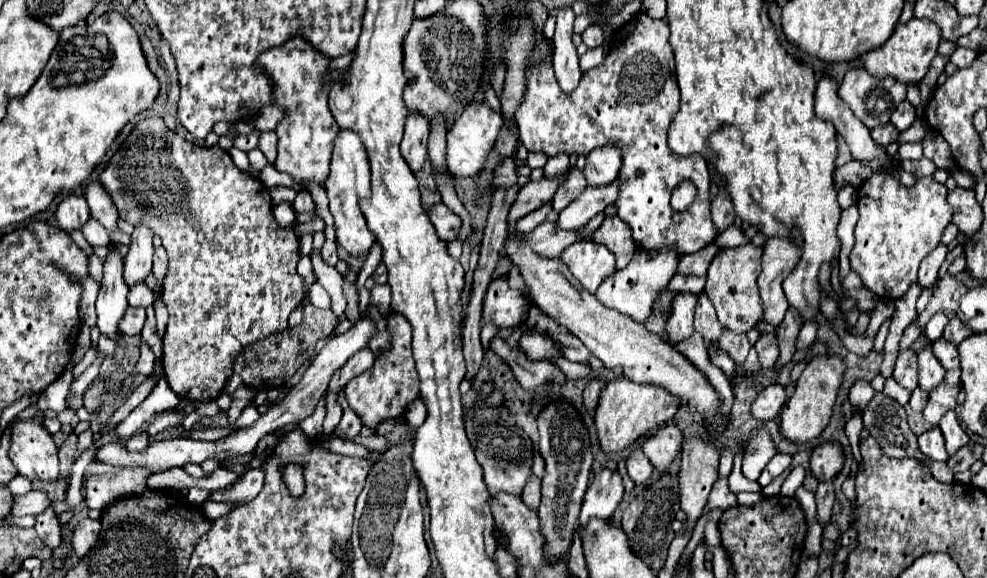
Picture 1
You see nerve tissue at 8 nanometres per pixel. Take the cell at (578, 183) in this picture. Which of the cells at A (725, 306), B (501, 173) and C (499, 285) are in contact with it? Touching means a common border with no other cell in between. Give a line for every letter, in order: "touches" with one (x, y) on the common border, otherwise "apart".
A: apart
B: apart
C: apart

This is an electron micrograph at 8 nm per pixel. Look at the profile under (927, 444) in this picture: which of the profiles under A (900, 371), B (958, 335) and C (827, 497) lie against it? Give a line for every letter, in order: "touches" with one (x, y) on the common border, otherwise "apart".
A: apart
B: apart
C: apart

